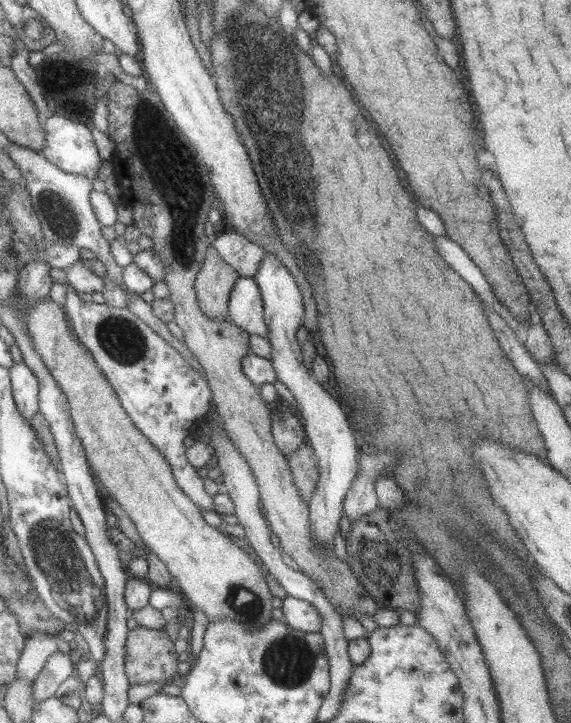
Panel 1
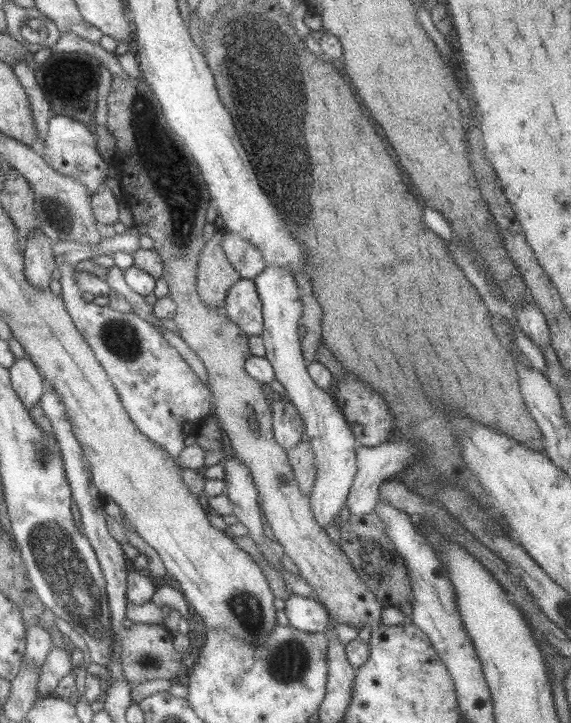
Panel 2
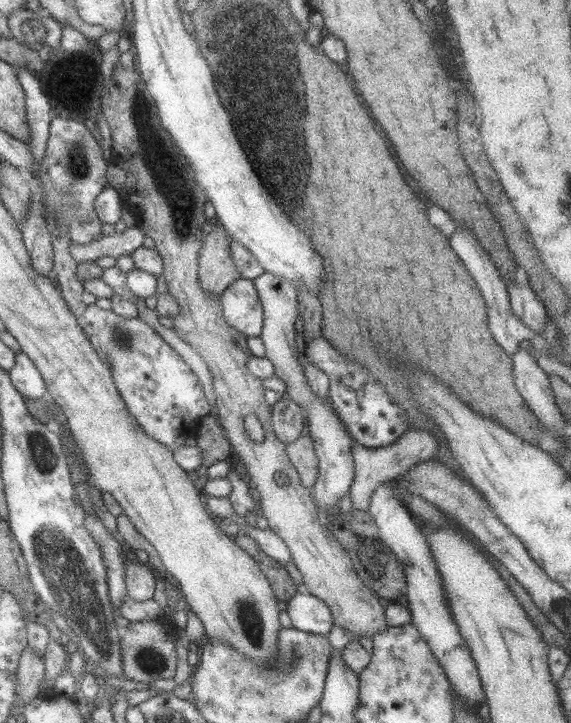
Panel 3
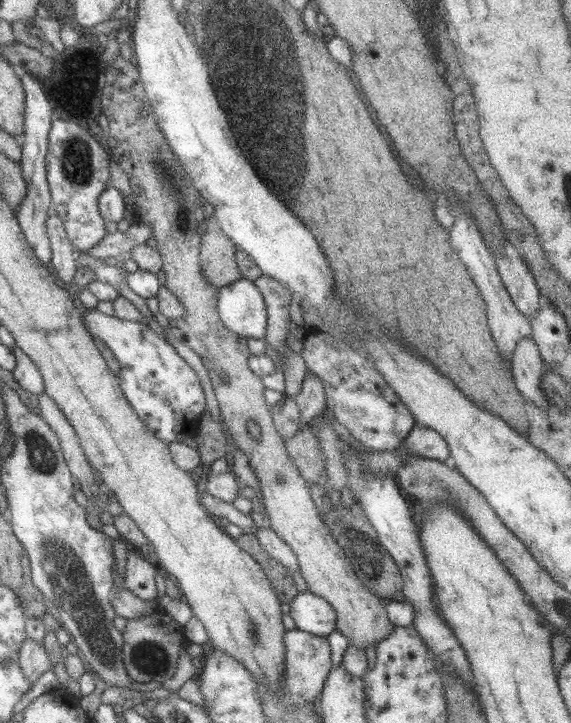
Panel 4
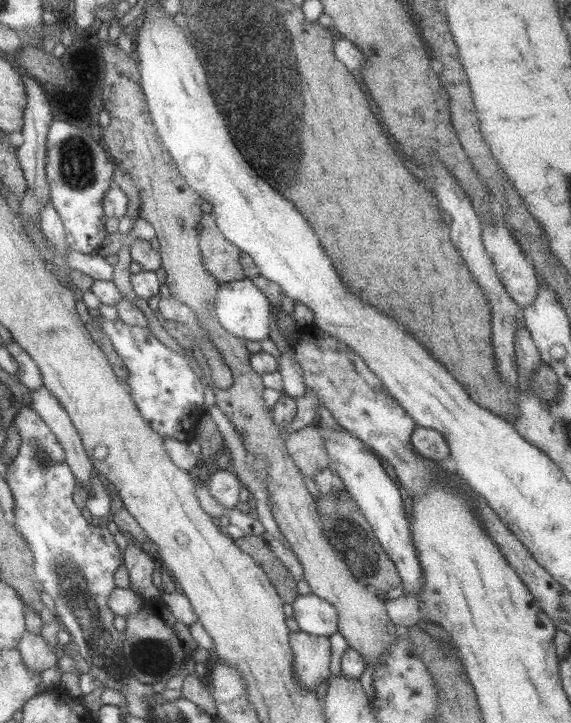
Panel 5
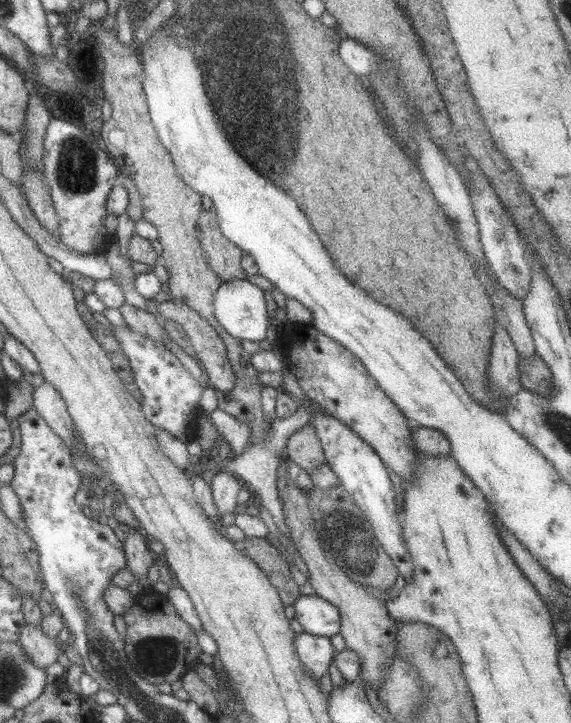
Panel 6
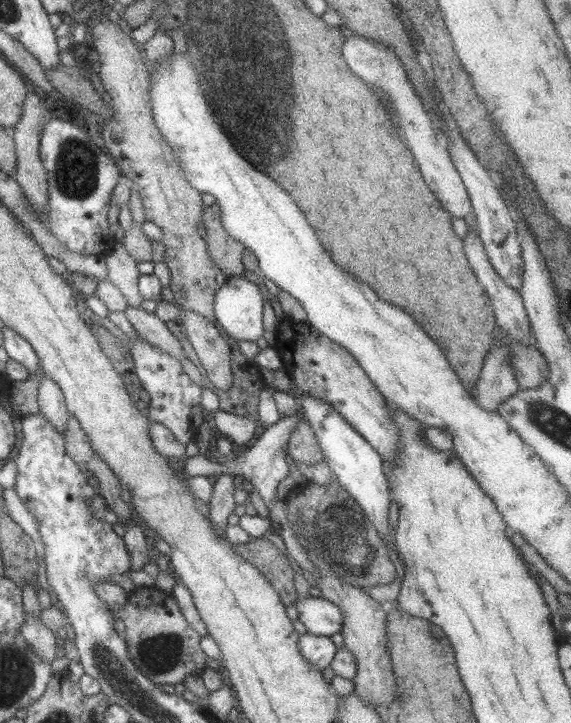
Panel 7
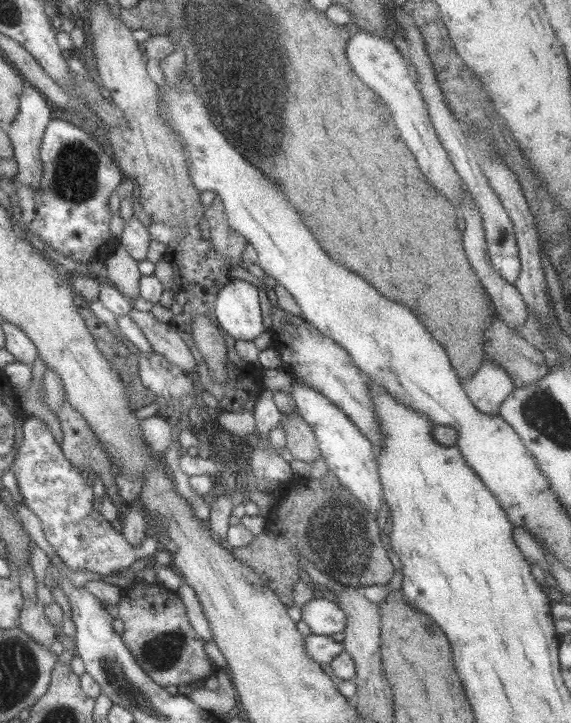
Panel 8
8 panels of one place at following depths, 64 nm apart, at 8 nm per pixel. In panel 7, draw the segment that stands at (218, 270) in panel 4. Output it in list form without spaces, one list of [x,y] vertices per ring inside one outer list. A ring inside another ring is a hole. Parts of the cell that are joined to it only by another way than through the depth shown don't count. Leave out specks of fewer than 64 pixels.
[[[213,203],[205,206],[202,212],[201,222],[205,227],[205,247],[213,263],[219,267],[221,273],[229,276],[242,276],[244,266],[242,264],[243,244],[235,241],[227,235],[219,219],[219,206]]]

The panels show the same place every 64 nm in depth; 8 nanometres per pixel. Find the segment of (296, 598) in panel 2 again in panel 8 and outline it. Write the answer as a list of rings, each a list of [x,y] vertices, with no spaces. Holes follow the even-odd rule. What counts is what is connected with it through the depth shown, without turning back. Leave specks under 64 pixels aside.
[[[313,598],[300,607],[300,612],[300,618],[313,634],[331,636],[345,628],[345,613],[333,601]]]

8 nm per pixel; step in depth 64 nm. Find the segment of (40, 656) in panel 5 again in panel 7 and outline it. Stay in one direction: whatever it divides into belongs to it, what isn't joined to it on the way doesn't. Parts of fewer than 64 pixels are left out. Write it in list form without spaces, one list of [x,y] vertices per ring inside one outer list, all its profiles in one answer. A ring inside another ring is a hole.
[[[24,613],[24,621],[19,633],[25,639],[25,644],[31,646],[31,649],[41,657],[41,661],[50,663],[56,658],[55,636],[43,625],[38,616],[35,617],[33,613]]]

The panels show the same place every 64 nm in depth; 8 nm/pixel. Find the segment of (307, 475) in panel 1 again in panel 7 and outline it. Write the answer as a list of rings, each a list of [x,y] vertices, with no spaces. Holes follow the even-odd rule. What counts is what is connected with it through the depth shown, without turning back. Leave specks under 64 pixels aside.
[[[303,419],[295,423],[288,439],[287,455],[294,462],[313,466],[322,460],[322,455],[309,424]]]

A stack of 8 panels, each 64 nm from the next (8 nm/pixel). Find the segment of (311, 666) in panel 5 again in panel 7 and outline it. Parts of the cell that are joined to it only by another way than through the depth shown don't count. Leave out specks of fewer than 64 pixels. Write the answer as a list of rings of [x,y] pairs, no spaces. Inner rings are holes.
[[[307,632],[299,636],[297,647],[301,656],[309,661],[309,665],[320,671],[329,666],[338,649],[328,636],[315,636]]]

